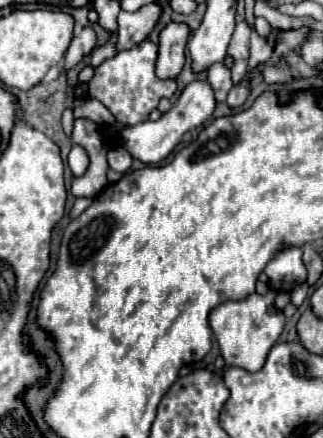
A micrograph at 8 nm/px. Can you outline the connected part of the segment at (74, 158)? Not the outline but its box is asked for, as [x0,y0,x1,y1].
[67,145,89,177]

